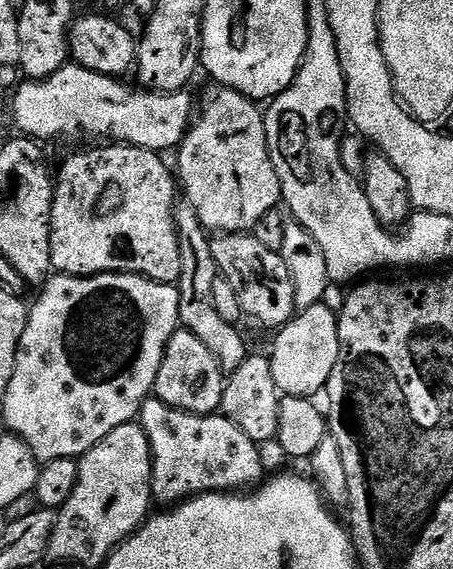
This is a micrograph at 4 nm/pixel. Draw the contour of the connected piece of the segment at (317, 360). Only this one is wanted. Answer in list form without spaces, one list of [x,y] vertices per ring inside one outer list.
[[[330,303],[314,304],[308,308],[296,311],[295,315],[274,333],[275,345],[269,351],[271,369],[273,370],[273,382],[279,387],[283,396],[306,396],[308,398],[318,397],[318,392],[322,388],[326,389],[330,385],[331,377],[335,375],[336,368],[339,367],[338,347],[331,348],[299,348],[299,340],[331,340],[339,339],[339,317],[336,309],[329,306]]]

